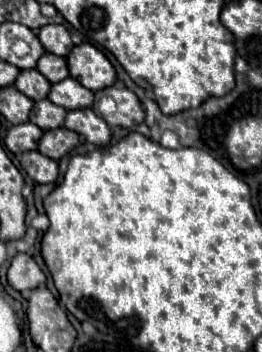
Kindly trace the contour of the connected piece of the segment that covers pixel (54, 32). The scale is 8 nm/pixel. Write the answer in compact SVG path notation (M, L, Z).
M44 25L38 33L38 39L48 53L54 53L60 57L66 57L74 47L70 33L64 25Z

